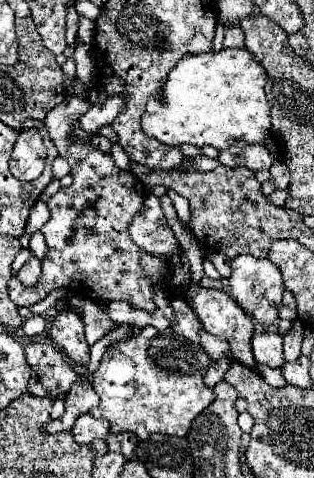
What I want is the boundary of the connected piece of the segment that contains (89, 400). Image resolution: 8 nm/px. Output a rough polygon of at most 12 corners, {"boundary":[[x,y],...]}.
{"boundary":[[84,375],[66,395],[60,419],[42,425],[46,433],[70,431],[76,417],[98,405]]}

